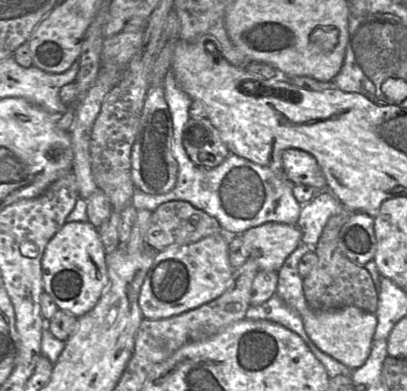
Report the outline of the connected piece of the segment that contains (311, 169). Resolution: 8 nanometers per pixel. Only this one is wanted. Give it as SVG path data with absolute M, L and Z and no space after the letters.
M286 149L282 153L282 168L285 177L292 184L311 186L317 192L327 188L320 166L316 159L307 152Z

